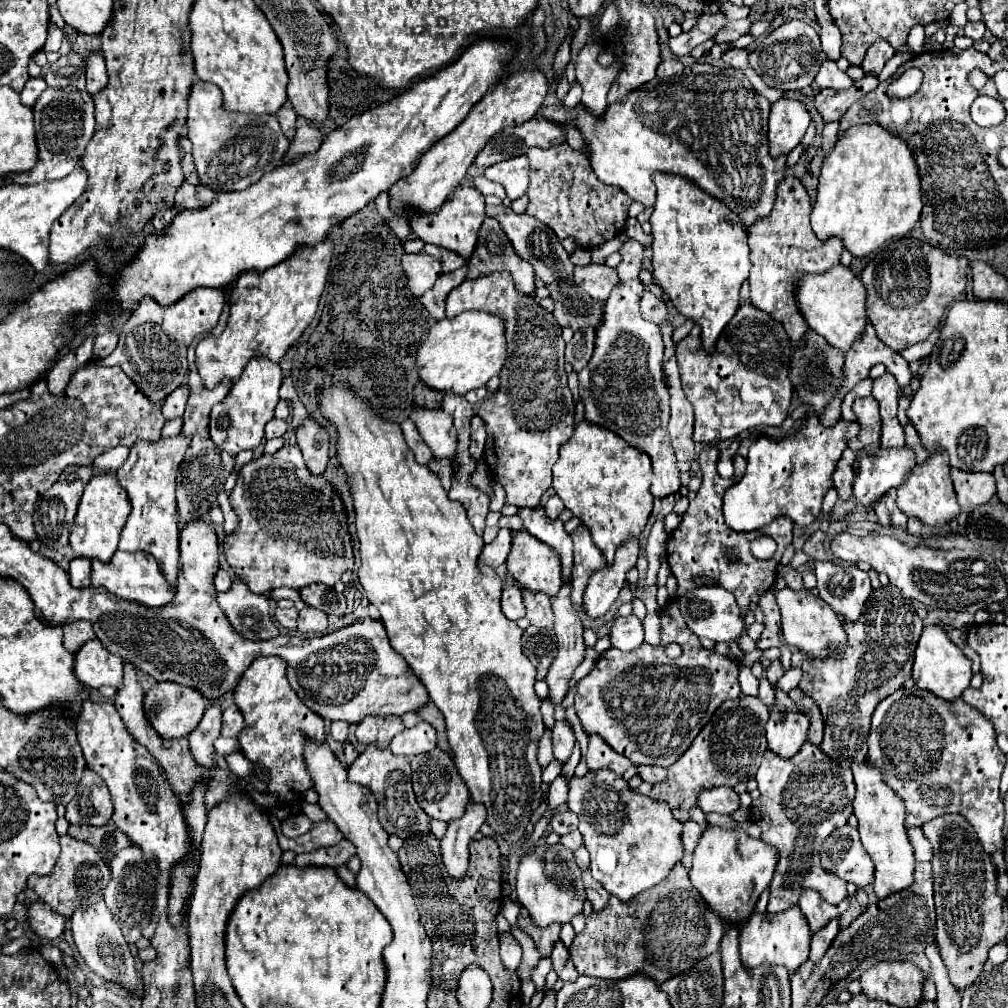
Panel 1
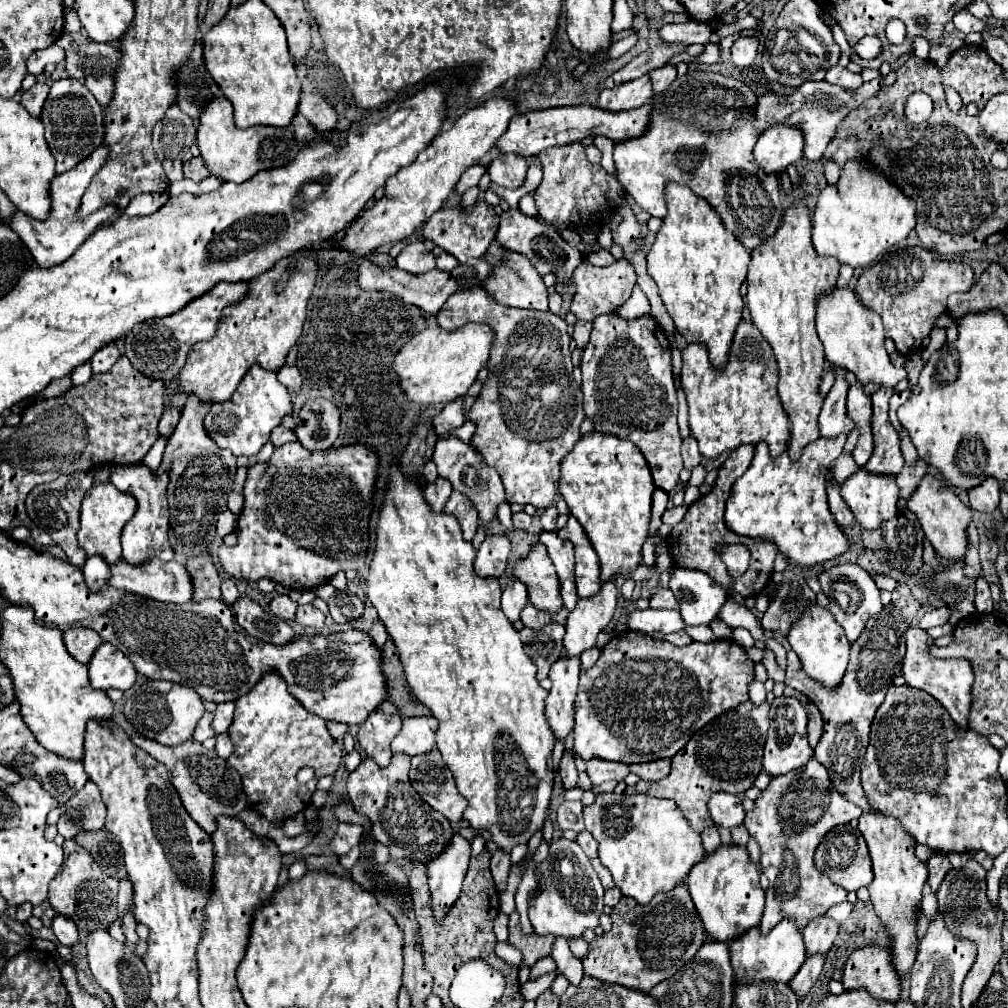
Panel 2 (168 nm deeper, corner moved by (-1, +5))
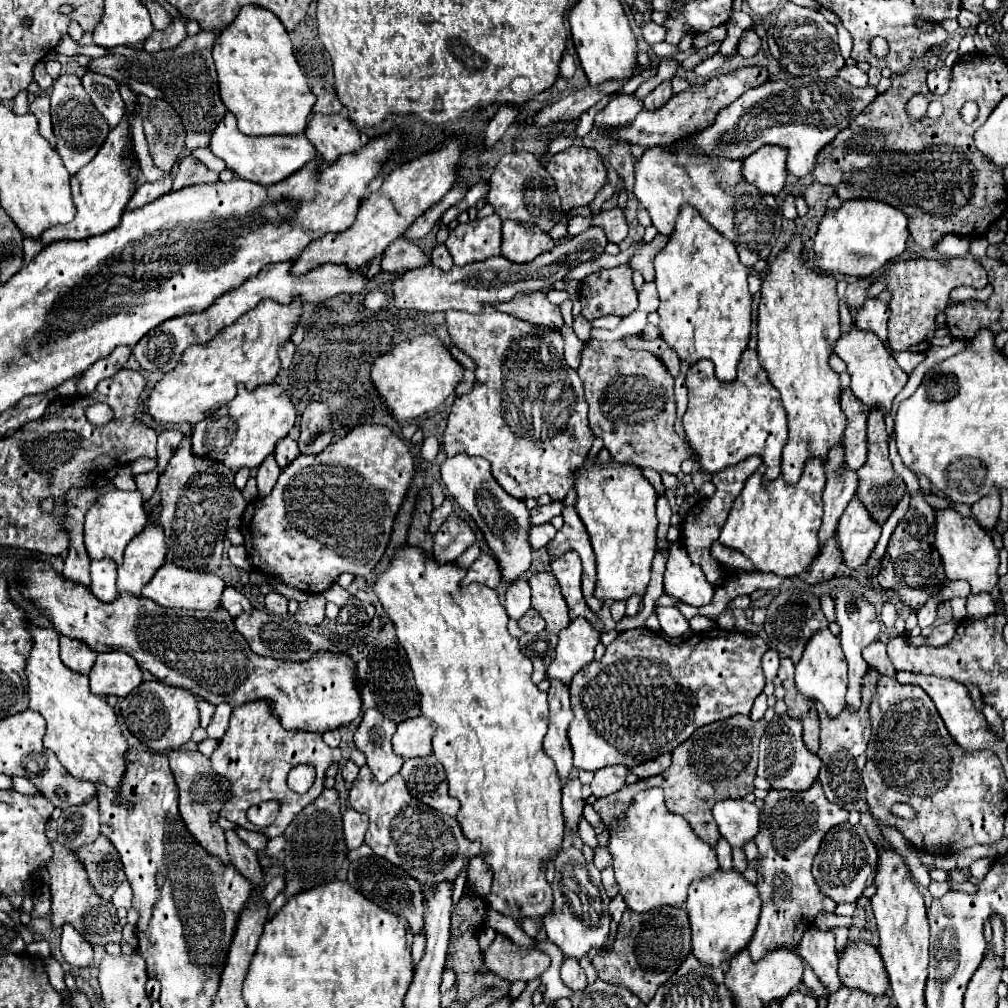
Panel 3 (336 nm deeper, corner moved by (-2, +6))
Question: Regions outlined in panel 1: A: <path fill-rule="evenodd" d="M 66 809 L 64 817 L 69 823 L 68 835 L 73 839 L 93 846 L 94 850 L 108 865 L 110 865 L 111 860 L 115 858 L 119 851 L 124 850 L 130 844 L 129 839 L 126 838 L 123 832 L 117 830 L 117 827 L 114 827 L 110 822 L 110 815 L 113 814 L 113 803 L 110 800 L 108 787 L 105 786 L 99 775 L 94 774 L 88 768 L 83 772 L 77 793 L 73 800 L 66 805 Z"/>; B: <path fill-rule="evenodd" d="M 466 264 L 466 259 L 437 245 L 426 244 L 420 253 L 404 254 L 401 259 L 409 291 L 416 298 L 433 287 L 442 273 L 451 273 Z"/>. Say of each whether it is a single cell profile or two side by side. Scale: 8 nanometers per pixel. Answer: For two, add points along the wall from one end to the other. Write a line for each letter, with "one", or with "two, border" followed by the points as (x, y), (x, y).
A: two, border (109, 822), (107, 821), (101, 826), (69, 825)
B: two, border (422, 251), (430, 254), (440, 263), (442, 272)

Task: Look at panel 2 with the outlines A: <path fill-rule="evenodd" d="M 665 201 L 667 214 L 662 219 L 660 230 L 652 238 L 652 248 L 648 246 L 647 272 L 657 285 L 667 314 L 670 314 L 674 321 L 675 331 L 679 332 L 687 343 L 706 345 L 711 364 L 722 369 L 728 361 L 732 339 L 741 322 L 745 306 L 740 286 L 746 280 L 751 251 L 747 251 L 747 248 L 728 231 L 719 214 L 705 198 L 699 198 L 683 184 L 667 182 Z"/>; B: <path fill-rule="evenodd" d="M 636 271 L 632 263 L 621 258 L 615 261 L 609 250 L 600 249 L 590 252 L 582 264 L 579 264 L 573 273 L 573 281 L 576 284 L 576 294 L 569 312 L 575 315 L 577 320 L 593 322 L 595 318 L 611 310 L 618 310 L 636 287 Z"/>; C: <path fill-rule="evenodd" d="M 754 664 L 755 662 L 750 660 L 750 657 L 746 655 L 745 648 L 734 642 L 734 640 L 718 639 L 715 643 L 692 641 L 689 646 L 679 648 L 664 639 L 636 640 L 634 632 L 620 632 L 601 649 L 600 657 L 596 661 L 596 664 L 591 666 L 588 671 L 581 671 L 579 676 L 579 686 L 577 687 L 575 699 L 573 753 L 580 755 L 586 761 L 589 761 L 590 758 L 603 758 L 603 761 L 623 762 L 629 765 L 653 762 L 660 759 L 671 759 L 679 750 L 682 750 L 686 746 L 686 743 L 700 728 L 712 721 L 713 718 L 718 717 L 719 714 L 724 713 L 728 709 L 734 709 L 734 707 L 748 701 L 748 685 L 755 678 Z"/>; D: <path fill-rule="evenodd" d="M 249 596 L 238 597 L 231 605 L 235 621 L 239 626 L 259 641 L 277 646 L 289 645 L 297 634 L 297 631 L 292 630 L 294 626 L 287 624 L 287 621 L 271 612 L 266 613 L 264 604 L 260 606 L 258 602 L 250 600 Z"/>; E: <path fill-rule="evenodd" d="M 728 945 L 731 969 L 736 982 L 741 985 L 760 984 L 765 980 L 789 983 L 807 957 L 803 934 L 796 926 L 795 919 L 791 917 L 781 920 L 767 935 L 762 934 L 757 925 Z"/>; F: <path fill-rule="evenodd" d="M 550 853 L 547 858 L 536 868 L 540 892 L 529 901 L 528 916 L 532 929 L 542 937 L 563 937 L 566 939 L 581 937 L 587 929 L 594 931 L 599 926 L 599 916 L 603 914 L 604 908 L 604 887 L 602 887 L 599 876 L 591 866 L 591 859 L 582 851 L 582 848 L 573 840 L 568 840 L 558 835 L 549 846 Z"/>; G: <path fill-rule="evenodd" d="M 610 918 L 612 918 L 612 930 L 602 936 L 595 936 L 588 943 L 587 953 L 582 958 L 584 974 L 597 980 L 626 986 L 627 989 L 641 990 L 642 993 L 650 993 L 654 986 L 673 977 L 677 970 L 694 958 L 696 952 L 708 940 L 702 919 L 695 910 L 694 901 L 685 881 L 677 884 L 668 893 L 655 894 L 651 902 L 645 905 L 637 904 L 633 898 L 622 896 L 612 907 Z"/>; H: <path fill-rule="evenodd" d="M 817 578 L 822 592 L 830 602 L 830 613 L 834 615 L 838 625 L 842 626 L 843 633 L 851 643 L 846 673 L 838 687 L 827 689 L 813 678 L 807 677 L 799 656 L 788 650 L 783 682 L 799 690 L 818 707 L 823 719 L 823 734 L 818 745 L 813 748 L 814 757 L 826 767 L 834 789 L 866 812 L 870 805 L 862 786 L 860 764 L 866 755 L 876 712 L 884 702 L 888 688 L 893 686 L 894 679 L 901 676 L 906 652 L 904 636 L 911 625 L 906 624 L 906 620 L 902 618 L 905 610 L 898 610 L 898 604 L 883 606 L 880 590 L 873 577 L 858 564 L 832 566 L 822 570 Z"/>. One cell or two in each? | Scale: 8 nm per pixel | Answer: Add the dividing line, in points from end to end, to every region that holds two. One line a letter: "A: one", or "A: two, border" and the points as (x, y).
A: one
B: two, border (586, 259), (588, 262), (598, 266), (614, 262)
C: one
D: one
E: one
F: one
G: one
H: two, border (883, 606), (880, 612), (865, 624), (860, 635), (851, 643)

